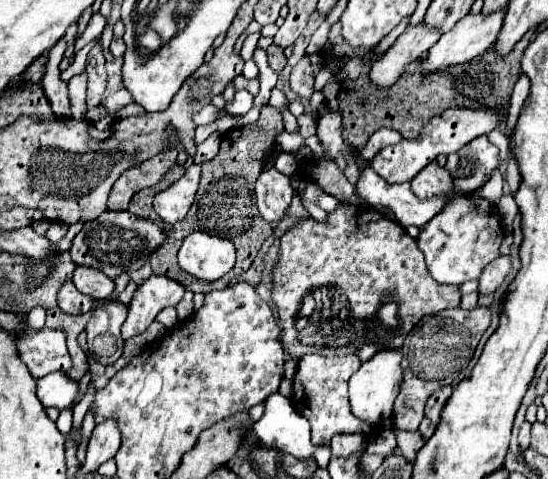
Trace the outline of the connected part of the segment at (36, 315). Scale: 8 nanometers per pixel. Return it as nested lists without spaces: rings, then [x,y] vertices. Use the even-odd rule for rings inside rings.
[[[35,306],[27,315],[29,326],[35,330],[40,330],[45,325],[46,311],[42,306]]]

